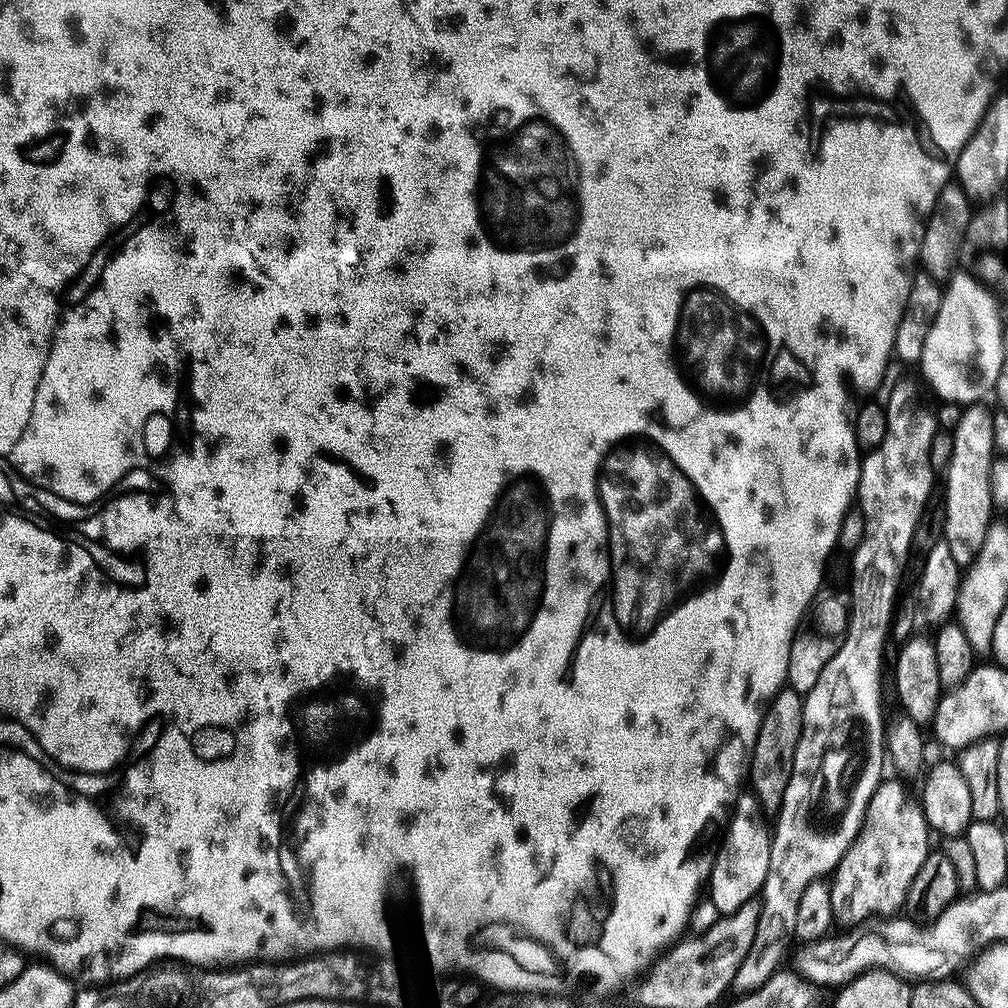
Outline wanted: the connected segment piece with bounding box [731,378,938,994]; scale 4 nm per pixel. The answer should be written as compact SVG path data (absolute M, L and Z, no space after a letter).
M901 378L898 382L898 386L894 386L894 390L890 393L890 402L886 405L886 411L888 413L886 438L882 438L880 445L877 446L873 452L869 452L863 457L860 465L858 507L862 510L862 514L866 518L866 534L862 538L860 545L857 546L856 551L851 553L850 556L850 560L852 560L852 596L850 595L850 611L852 617L848 623L848 632L844 636L844 641L838 650L838 654L834 654L834 658L830 658L830 662L826 662L826 670L822 670L822 674L818 674L818 682L814 682L814 690L810 690L804 696L804 725L802 726L802 734L798 738L798 750L794 750L794 766L790 774L790 782L786 786L784 801L780 804L779 813L775 817L775 820L777 819L776 824L774 820L772 853L770 854L770 874L766 878L762 899L758 904L760 917L758 918L758 930L756 931L757 937L776 937L774 937L773 940L766 941L765 944L763 941L759 946L753 948L752 953L744 959L742 966L738 968L738 974L734 976L734 982L731 987L731 991L733 993L736 992L736 994L755 992L756 989L761 988L775 972L781 971L783 964L780 963L783 962L784 955L788 952L788 943L794 940L796 936L798 902L802 902L802 894L806 890L806 886L810 886L810 882L823 880L829 874L835 873L837 866L840 865L840 859L844 857L846 850L854 842L854 838L860 833L860 828L864 825L864 815L868 809L870 798L874 794L874 790L877 786L880 785L882 777L885 775L886 745L884 743L884 734L886 731L886 715L884 716L884 708L880 705L880 667L884 664L884 643L889 643L893 615L898 607L896 591L900 588L900 579L904 576L904 567L908 564L908 555L913 555L914 552L912 539L916 533L918 518L922 518L922 510L927 505L929 496L933 495L934 492L934 488L932 488L934 473L930 466L930 442L934 442L934 434L938 431L938 425L933 405L928 405L928 400L924 397L925 389L922 387L921 381L919 379L916 380Z

